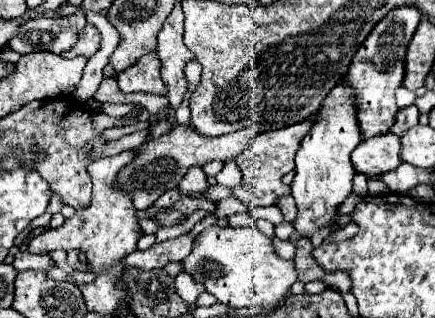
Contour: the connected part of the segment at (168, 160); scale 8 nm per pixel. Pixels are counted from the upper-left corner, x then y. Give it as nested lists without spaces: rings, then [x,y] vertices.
[[[177,125],[171,133],[165,133],[157,139],[149,139],[141,147],[133,149],[135,151],[133,161],[125,169],[121,169],[121,173],[117,173],[117,179],[113,185],[119,191],[129,193],[129,197],[133,199],[133,205],[137,209],[145,209],[145,207],[153,205],[165,191],[175,189],[189,167],[205,165],[207,161],[213,161],[213,159],[231,161],[245,147],[249,147],[249,143],[255,135],[257,135],[255,129],[241,129],[241,131],[235,131],[229,135],[221,135],[221,137],[203,137],[191,127]]]

